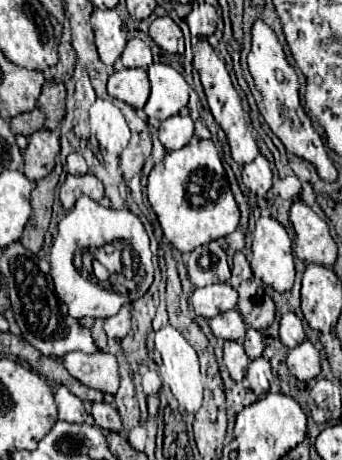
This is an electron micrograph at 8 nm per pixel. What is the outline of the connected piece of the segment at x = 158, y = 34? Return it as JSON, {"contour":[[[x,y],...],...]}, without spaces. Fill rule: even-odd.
{"contour":[[[157,17],[149,27],[151,39],[167,53],[183,53],[183,33],[171,17]]]}

